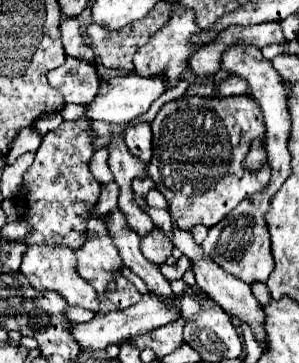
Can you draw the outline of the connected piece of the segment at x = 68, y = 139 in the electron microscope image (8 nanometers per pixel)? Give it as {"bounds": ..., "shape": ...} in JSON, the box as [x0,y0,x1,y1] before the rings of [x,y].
{"bounds":[18,119,106,249],"shape":[[[88,119],[64,121],[58,129],[44,135],[40,149],[36,151],[36,159],[32,161],[32,165],[24,173],[24,181],[22,181],[22,189],[20,189],[20,199],[22,199],[24,207],[18,207],[18,211],[20,211],[22,219],[28,221],[28,225],[30,225],[26,237],[18,239],[20,243],[26,243],[26,245],[64,245],[70,249],[80,249],[80,245],[84,243],[84,237],[86,237],[88,219],[98,217],[98,219],[106,221],[104,215],[92,215],[92,209],[96,207],[98,197],[100,197],[100,183],[90,173],[90,159],[92,159],[94,151],[96,151],[94,149],[94,135],[92,135]]]}

